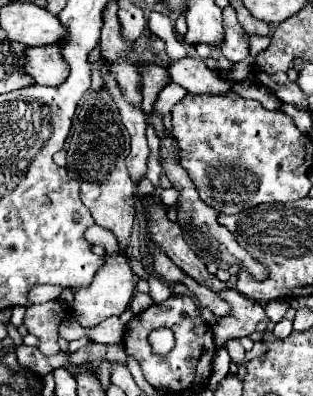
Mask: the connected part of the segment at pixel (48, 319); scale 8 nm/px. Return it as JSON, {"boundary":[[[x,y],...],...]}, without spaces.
{"boundary":[[[48,301],[42,305],[30,305],[24,315],[24,325],[30,333],[40,337],[40,353],[50,357],[60,353],[58,347],[58,323],[66,317],[66,309],[58,301]]]}

